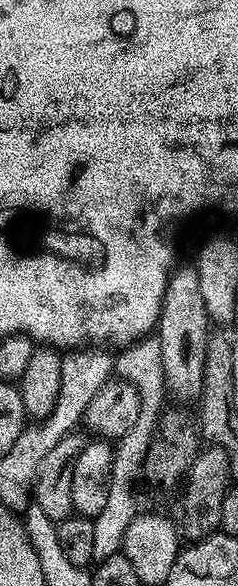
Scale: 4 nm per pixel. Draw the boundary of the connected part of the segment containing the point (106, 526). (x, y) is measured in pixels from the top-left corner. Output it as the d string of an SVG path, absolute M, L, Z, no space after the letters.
M142 419L134 427L130 427L127 435L115 442L112 455L112 482L106 491L106 503L94 519L94 558L97 562L102 562L107 557L113 557L115 553L121 552L126 527L138 512L136 493L132 490L132 484L135 483L136 476L141 476L144 457L152 443L153 434L153 426L148 426L147 420Z

